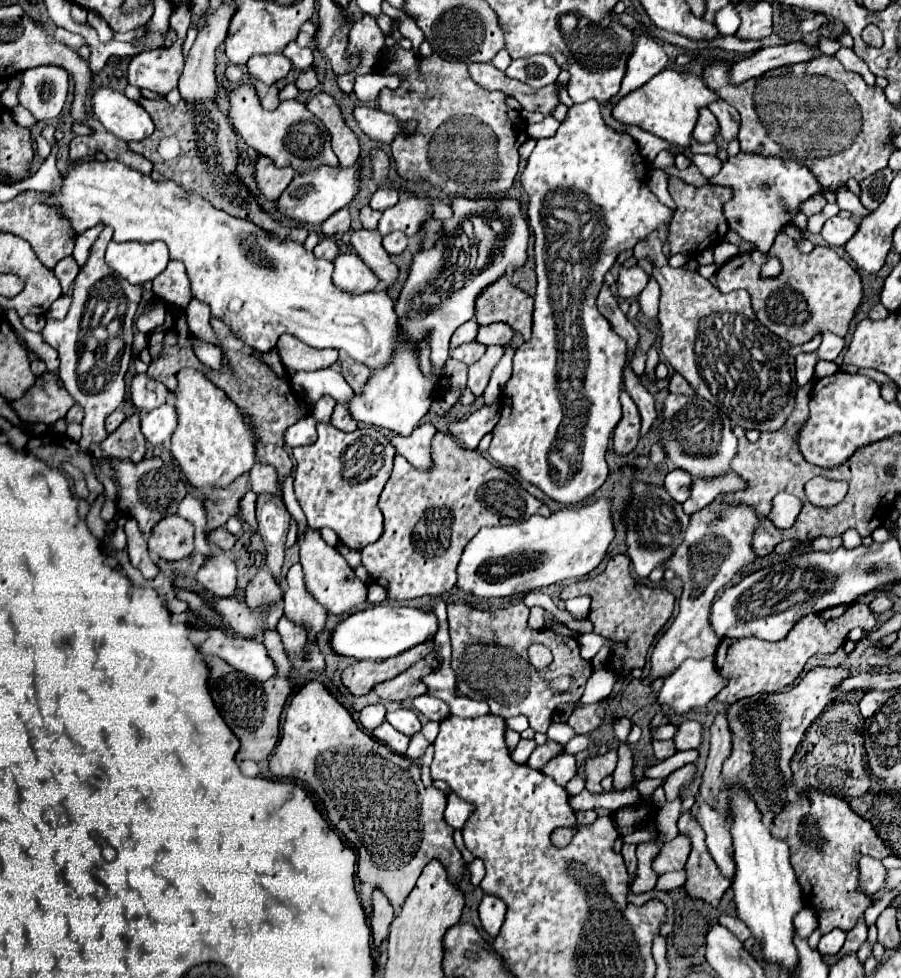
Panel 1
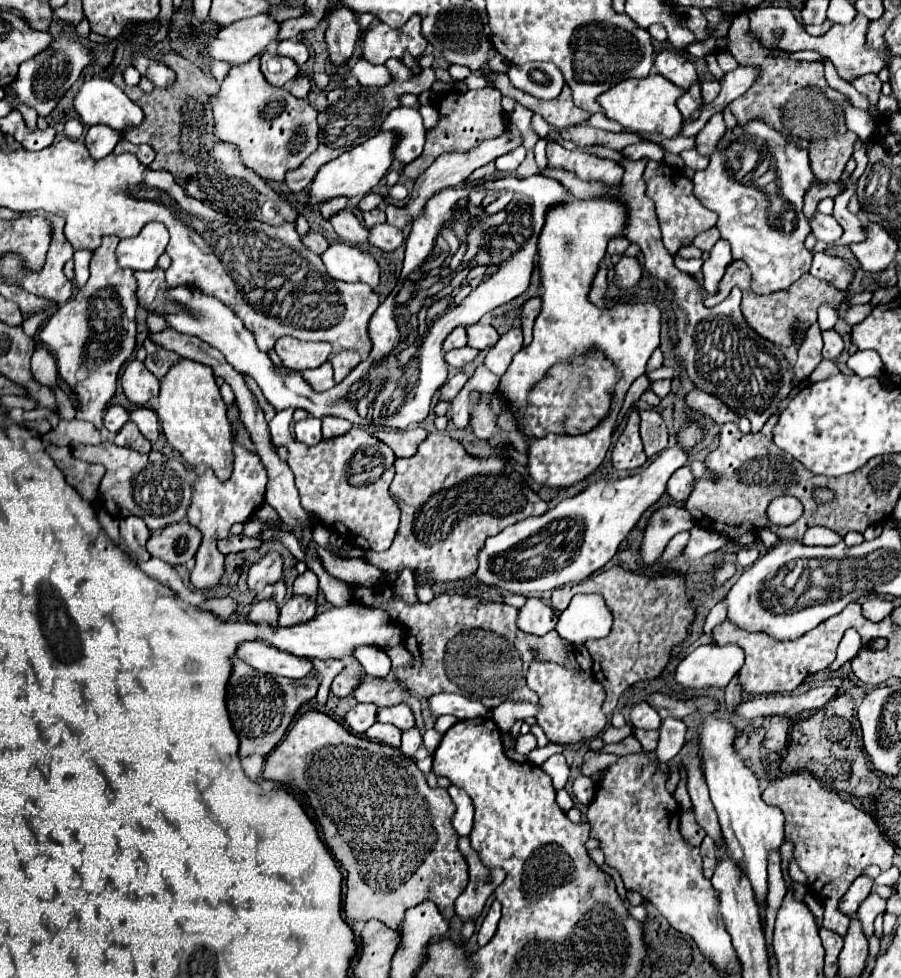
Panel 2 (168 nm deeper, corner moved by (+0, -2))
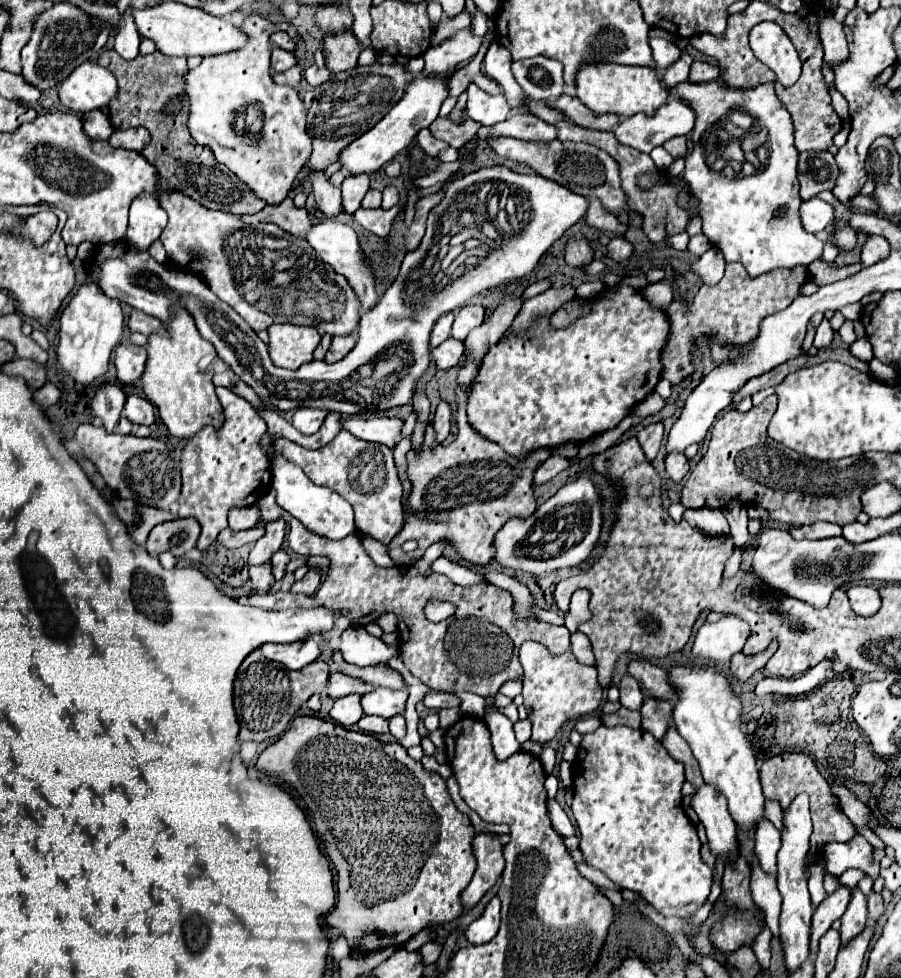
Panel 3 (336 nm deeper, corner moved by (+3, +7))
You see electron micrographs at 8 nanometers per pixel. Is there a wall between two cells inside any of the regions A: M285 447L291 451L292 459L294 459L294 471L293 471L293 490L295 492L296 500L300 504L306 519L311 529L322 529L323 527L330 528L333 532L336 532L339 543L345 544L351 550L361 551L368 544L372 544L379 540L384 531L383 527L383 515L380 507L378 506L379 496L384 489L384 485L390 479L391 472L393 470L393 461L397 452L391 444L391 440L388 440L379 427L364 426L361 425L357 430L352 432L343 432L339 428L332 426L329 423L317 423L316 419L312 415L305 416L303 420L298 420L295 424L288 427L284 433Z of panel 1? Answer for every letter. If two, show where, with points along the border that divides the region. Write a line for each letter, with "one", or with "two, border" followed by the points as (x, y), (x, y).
A: two, border (317, 423), (316, 439), (311, 444), (296, 446), (291, 451)

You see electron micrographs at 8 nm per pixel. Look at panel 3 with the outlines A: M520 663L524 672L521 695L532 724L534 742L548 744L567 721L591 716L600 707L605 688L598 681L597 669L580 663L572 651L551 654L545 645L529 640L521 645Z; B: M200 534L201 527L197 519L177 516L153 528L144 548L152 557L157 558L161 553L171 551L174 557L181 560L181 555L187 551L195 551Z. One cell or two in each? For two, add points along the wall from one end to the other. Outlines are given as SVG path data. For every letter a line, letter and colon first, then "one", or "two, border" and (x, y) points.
A: one
B: one

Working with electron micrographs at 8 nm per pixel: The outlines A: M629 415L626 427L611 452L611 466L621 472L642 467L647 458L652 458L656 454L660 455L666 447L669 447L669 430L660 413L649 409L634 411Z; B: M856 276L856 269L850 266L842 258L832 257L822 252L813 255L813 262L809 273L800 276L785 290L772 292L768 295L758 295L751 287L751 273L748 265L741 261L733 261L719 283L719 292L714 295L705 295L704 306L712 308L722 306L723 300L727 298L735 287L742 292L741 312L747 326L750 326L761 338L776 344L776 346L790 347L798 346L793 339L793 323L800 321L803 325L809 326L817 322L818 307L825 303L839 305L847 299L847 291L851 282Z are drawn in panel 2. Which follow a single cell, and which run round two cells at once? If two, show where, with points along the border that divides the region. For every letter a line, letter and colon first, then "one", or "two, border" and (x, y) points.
A: two, border (639, 411), (640, 423), (638, 430), (643, 452), (647, 457)
B: two, border (808, 273), (824, 279), (837, 289), (846, 291)

